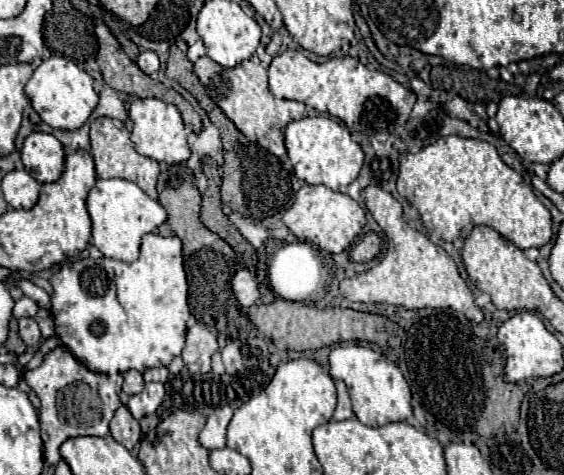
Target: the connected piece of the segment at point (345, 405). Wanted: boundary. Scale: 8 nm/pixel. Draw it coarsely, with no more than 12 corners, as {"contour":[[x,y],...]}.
{"contour":[[343,380],[337,384],[337,408],[333,420],[353,416],[351,400]]}

